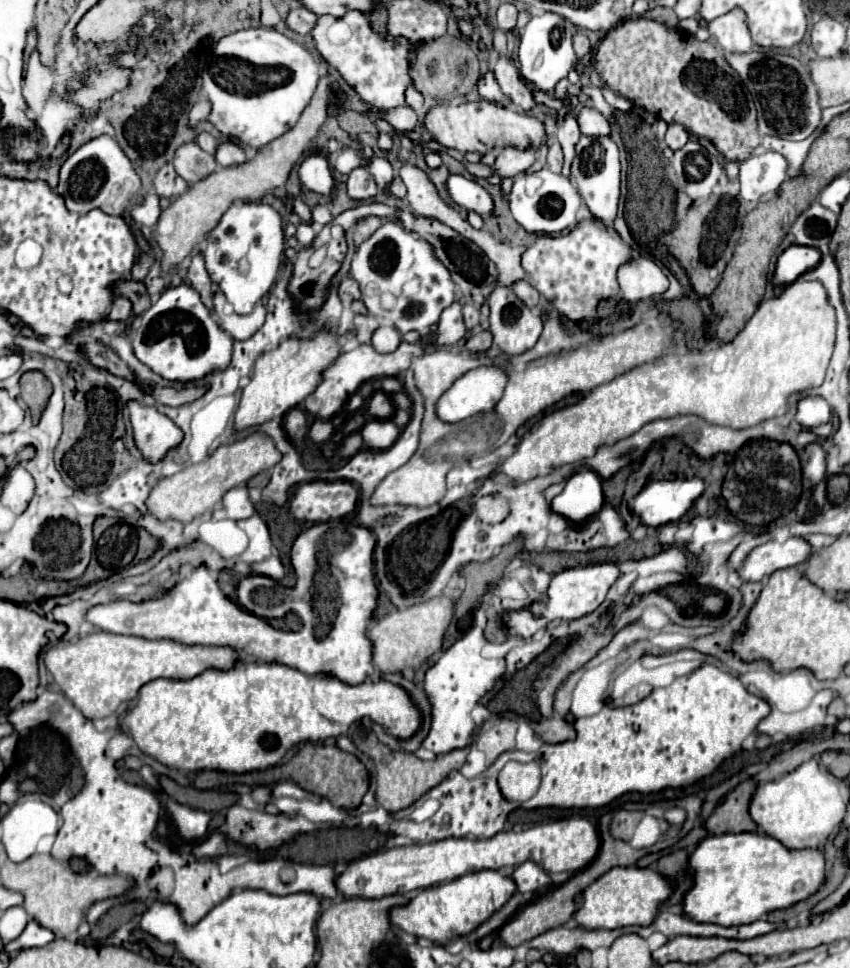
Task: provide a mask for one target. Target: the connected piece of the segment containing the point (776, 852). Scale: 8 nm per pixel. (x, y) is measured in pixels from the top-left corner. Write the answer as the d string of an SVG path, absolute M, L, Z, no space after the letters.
M726 833L726 835L708 835L698 843L694 853L688 859L688 865L694 873L694 883L684 895L684 915L698 923L716 923L722 927L744 925L760 919L762 915L790 907L806 897L810 897L824 883L824 855L818 849L786 849L780 841L762 835L762 833Z

